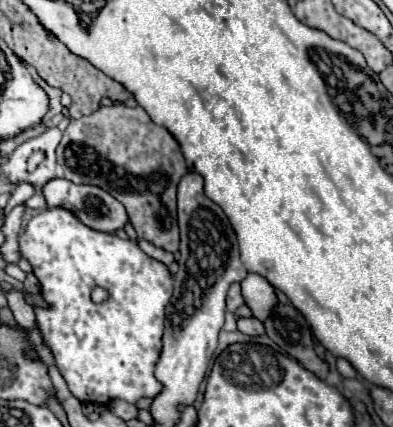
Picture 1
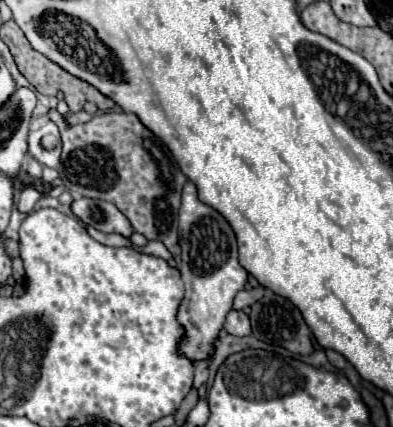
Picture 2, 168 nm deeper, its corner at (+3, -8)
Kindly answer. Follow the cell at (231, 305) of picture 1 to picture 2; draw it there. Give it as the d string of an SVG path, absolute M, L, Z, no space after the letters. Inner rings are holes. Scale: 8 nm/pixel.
M262 286L252 288L252 290L242 290L242 292L238 292L236 298L234 298L234 308L236 308L236 310L244 310L244 308L252 306L256 300L260 300L260 298L264 296L264 292L266 292L266 288L262 288Z

